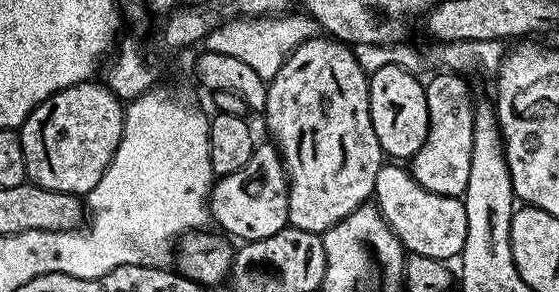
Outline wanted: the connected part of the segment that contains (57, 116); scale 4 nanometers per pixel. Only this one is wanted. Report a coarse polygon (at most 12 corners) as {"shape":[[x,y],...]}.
{"shape":[[73,84],[20,125],[29,183],[85,197],[126,109]]}

